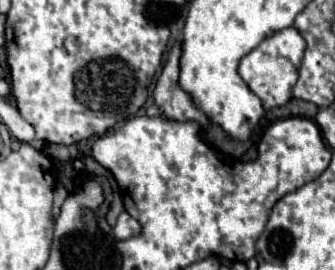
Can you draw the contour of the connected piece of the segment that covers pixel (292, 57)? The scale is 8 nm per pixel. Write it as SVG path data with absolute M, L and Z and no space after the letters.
M295 27L275 31L271 37L263 39L251 53L247 53L239 63L239 75L247 87L261 99L265 109L281 107L291 99L291 89L297 81L297 71L303 59L305 39Z

